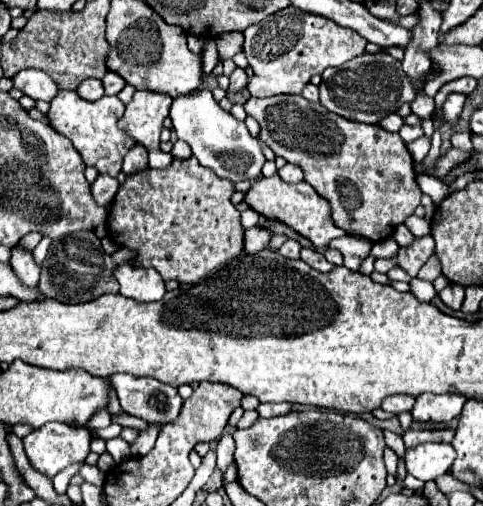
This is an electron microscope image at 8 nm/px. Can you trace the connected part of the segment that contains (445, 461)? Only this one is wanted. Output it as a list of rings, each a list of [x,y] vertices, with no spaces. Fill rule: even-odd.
[[[418,444],[414,448],[406,448],[406,470],[414,478],[428,482],[446,474],[456,458],[456,452],[450,444]]]

